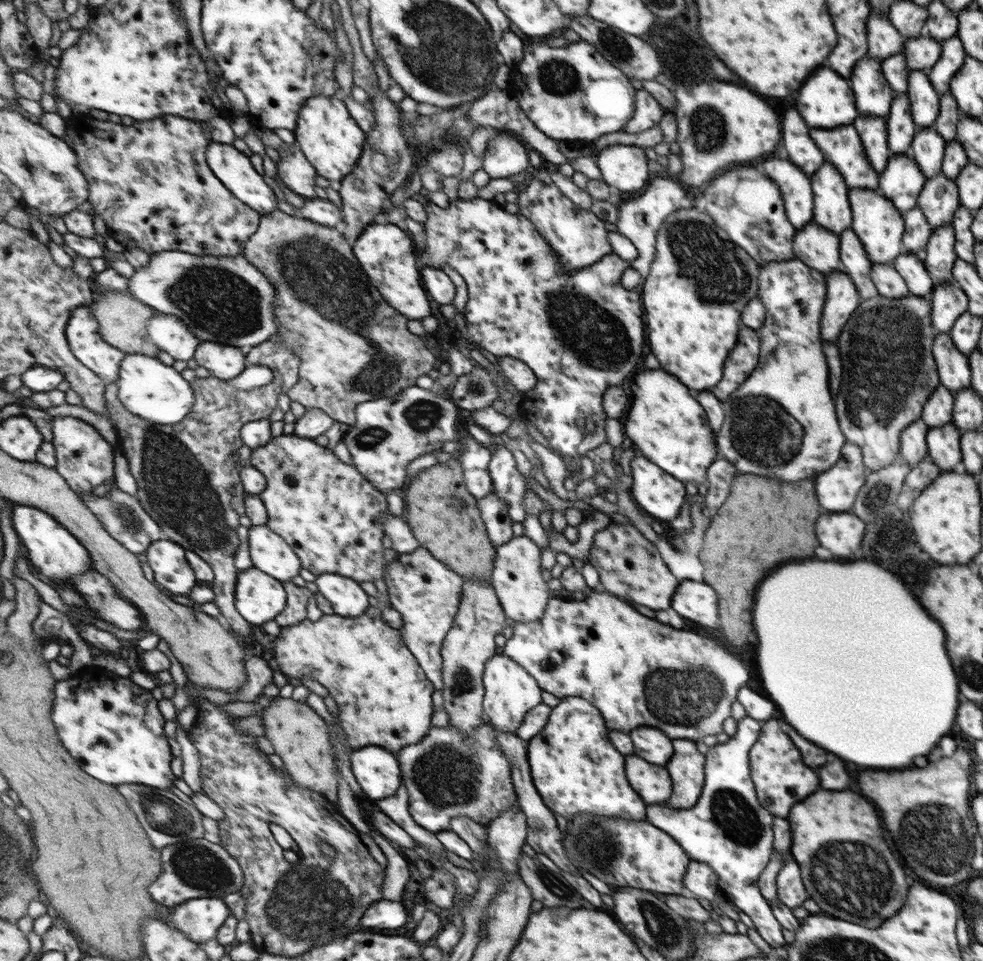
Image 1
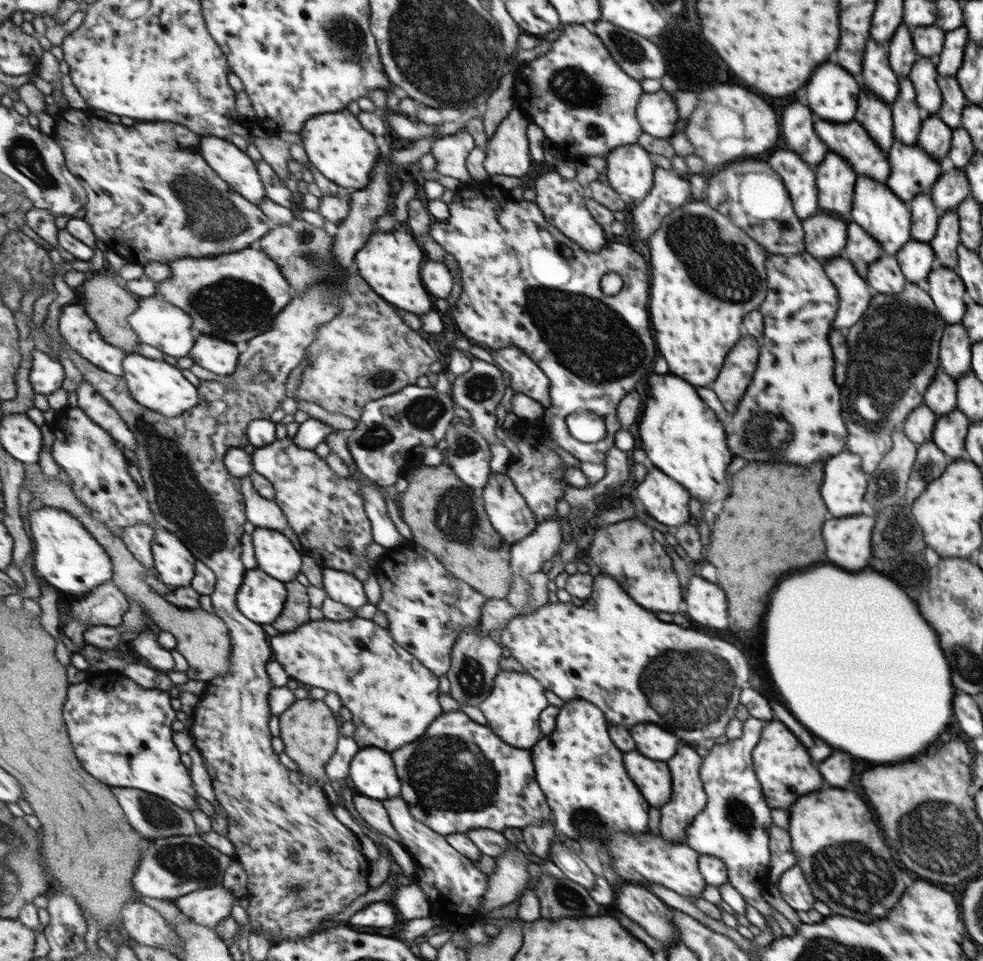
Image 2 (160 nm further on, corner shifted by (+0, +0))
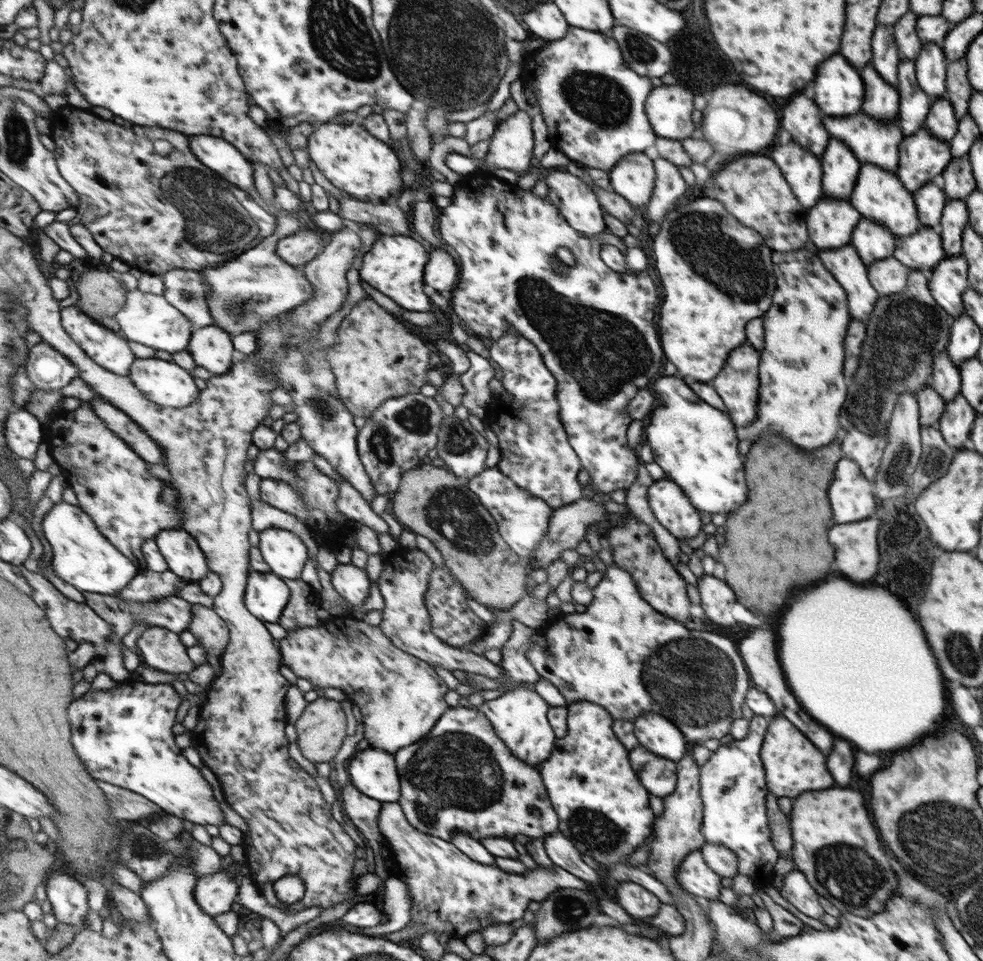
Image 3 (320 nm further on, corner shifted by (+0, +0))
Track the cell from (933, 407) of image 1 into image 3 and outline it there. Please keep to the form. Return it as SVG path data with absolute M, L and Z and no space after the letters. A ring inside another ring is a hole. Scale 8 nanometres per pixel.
M946 351L935 356L934 374L931 378L930 388L933 388L944 402L950 401L961 393L961 370Z

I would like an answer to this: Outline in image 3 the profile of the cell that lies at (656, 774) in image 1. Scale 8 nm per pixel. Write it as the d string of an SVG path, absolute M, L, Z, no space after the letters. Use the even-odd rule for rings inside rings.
M637 746L631 750L631 764L635 764L635 772L639 772L639 780L643 780L643 788L647 788L647 792L651 792L653 796L659 796L662 800L663 796L673 792L676 785L675 762L659 758L647 752L645 748Z

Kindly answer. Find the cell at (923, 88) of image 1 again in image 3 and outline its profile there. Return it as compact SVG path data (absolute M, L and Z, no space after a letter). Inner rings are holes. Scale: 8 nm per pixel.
M934 42L922 43L917 57L914 59L918 84L923 92L933 99L945 98L945 73L947 60L942 48Z

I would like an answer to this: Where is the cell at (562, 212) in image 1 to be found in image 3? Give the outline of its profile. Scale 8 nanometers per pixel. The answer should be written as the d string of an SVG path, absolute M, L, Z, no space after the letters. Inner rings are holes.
M567 171L550 173L545 182L547 196L557 205L567 224L588 239L605 230L598 197L580 178Z

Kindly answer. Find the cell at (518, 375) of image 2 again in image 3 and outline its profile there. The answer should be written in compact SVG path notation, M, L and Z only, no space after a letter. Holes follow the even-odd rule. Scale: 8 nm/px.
M510 328L501 339L493 340L490 351L491 360L502 369L501 382L509 393L505 398L493 393L493 402L487 406L484 418L498 440L497 469L556 509L585 498L576 477L582 469L581 461L570 447L562 427L558 380L546 365L538 345L517 329Z

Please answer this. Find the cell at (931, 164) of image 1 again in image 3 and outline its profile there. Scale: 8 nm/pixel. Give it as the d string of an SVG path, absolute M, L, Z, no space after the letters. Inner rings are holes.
M936 98L926 116L927 130L939 140L946 141L954 138L957 132L958 120L955 118L951 103L945 98Z

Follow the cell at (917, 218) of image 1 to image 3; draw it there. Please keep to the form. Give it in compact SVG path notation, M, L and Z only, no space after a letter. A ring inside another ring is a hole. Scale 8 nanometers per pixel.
M939 180L925 183L912 192L912 197L920 224L932 228L938 234L942 208L947 201Z

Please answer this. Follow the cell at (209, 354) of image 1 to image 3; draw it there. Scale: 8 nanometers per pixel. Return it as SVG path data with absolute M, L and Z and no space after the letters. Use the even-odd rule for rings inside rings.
M207 326L194 332L188 351L195 362L211 372L222 375L234 366L233 334L221 326Z

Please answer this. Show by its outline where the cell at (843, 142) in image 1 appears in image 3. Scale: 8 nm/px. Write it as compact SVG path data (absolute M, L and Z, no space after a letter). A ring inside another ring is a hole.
M857 112L855 116L841 116L841 118L823 116L823 126L831 138L843 140L843 144L851 144L851 152L855 152L854 155L860 162L863 160L865 163L886 169L887 172L897 173L900 145L905 137L902 129L898 128L898 116L896 118L897 120L893 119L890 123L883 124L873 120L865 112Z

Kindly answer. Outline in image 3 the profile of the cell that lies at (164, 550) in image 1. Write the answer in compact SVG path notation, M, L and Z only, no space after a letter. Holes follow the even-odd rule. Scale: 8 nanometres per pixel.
M181 528L163 530L155 538L172 571L187 582L198 582L209 574L206 552L190 532Z

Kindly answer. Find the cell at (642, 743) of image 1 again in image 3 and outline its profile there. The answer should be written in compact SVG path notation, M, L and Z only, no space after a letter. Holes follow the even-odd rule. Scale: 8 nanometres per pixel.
M645 714L633 722L633 734L641 746L657 756L669 756L669 760L681 760L685 752L686 740L681 732L659 714Z

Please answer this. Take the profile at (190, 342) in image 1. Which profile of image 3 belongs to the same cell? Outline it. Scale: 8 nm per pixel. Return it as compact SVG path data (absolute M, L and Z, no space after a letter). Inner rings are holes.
M131 290L127 296L126 306L118 314L118 322L123 331L123 337L128 341L137 342L155 350L164 350L171 355L181 351L187 351L191 333L191 321L164 295L157 296L141 290Z

